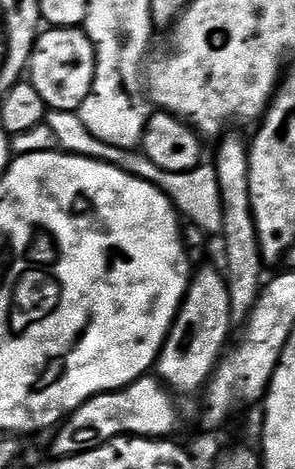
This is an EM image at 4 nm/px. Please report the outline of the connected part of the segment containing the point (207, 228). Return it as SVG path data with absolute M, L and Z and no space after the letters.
M52 109L48 112L45 125L46 128L51 128L51 133L55 136L56 143L59 144L56 146L62 152L72 153L78 157L97 159L101 163L109 163L137 179L143 179L156 185L175 204L176 210L190 224L196 225L206 235L212 235L212 233L215 233L215 235L222 234L222 191L219 189L218 173L214 164L201 163L193 171L165 171L151 162L142 151L113 147L109 143L101 143L101 139L93 139L93 135L89 135L89 131L85 131L85 123L81 123L78 112L75 111Z

